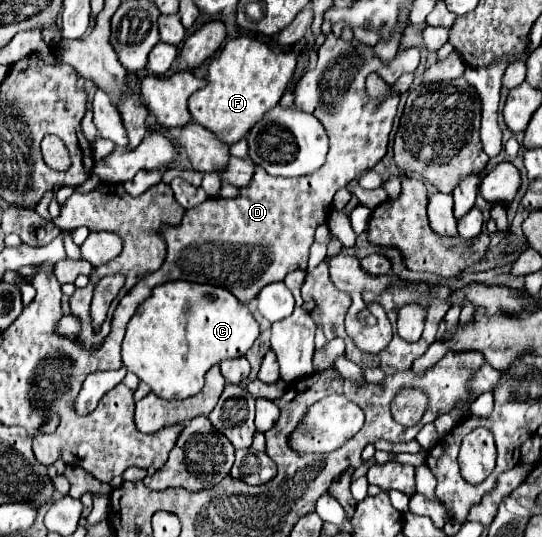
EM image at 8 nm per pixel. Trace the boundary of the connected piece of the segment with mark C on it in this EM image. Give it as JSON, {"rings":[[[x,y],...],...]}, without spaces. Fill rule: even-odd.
{"rings":[[[169,281],[153,289],[153,295],[145,299],[125,329],[121,345],[123,367],[145,381],[151,391],[161,399],[187,399],[203,389],[205,373],[223,359],[243,357],[245,351],[259,337],[259,325],[245,305],[241,305],[231,291],[215,285],[199,285],[189,281]]]}

